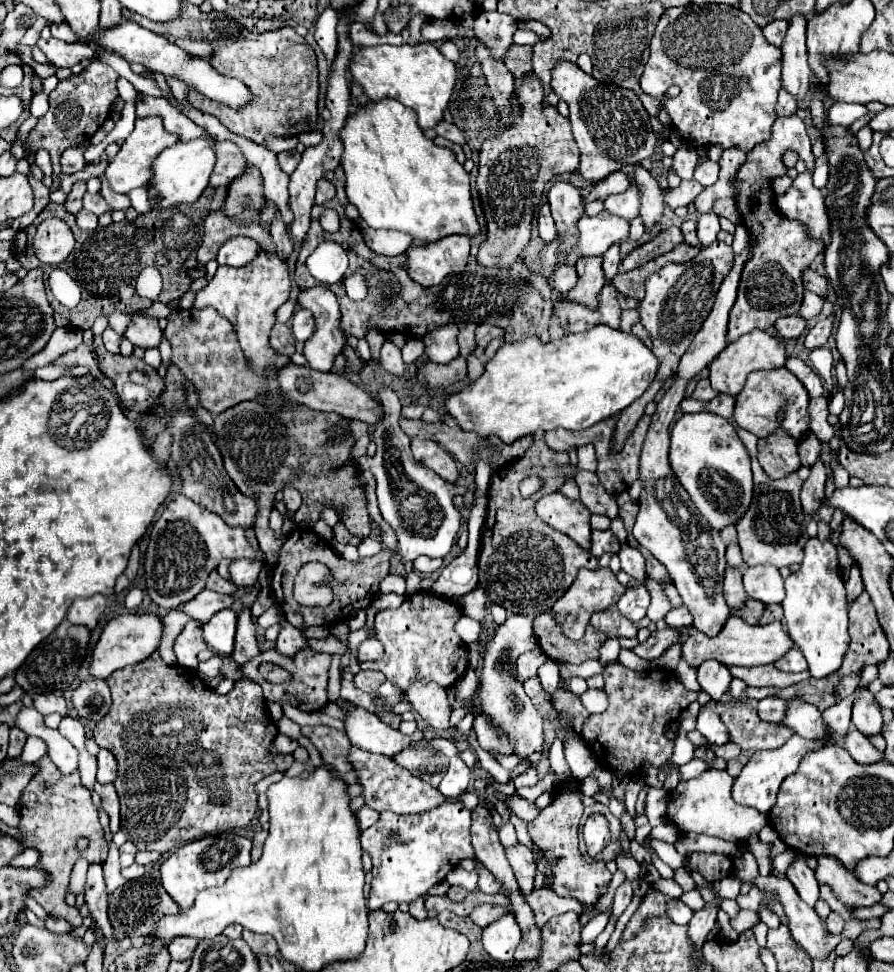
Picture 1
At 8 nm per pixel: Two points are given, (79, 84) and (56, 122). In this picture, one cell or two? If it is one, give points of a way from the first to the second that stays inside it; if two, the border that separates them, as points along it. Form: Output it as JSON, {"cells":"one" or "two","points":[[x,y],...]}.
{"cells":"one","points":[[69,102]]}

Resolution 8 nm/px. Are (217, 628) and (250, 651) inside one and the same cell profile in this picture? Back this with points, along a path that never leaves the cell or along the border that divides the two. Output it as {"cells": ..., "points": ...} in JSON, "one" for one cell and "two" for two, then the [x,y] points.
{"cells":"two","points":[[230,658],[231,652],[234,648],[239,615]]}

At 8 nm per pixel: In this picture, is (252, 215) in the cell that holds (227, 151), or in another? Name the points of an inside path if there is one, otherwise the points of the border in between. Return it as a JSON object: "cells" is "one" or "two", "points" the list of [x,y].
{"cells":"two","points":[[229,186],[231,182],[235,181],[235,178],[240,178],[242,175],[244,175],[247,168],[249,168],[250,165]]}

